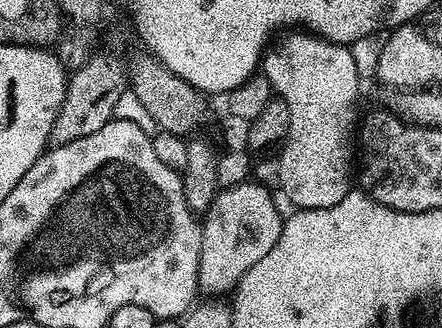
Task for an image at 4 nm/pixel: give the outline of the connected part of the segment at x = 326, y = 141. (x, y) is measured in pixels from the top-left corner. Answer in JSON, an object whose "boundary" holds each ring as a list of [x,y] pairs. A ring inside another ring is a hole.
{"boundary":[[[295,29],[288,39],[272,42],[262,60],[261,71],[271,82],[271,90],[278,98],[289,105],[289,133],[287,142],[282,144],[279,155],[279,183],[283,186],[283,195],[292,203],[292,208],[308,211],[325,209],[337,205],[353,190],[353,151],[351,143],[357,139],[357,115],[355,102],[359,99],[361,78],[354,63],[351,47],[334,43],[312,35],[306,29]]]}

